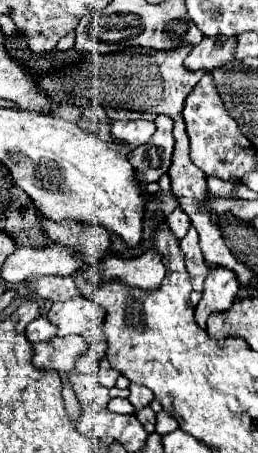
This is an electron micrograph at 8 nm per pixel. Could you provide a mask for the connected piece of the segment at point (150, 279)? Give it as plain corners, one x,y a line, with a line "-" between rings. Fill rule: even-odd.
148,250
138,258
118,258
118,256
110,256
104,258
104,262
100,264
100,276
106,278
120,278
124,282
128,282
130,286
140,286
146,290
154,290
156,286
160,286
166,268
162,264
162,258
156,250

